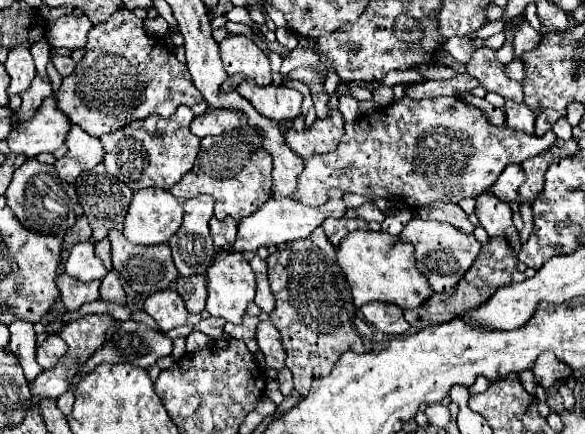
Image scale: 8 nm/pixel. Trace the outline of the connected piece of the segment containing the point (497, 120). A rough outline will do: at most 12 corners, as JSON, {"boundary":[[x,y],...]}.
{"boundary":[[470,91],[460,93],[462,101],[478,107],[488,123],[502,127],[504,111],[492,107],[486,99]]}

